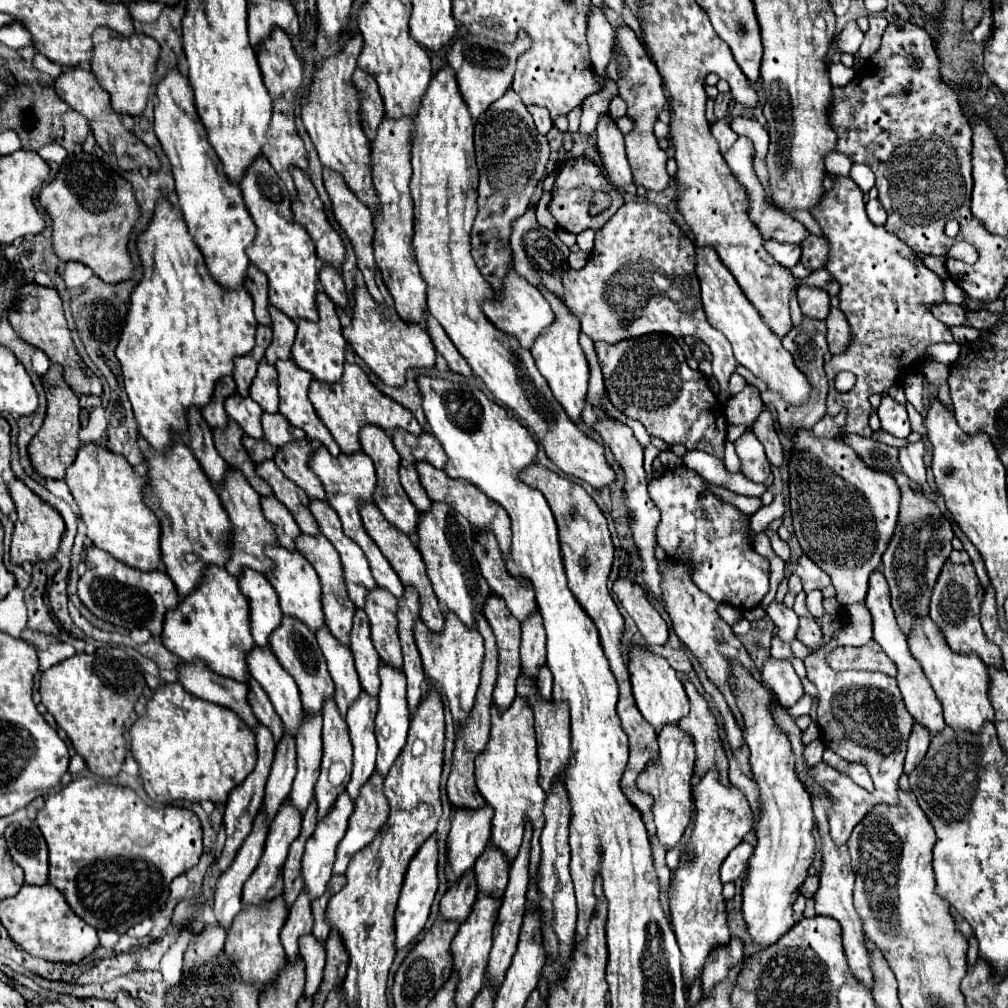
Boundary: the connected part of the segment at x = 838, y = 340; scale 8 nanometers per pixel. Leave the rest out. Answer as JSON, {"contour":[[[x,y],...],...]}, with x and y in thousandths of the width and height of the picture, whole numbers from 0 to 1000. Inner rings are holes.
{"contour":[[[824,306],[820,313],[820,339],[822,339],[822,349],[824,351],[834,351],[844,337],[842,321],[838,312],[832,306]]]}

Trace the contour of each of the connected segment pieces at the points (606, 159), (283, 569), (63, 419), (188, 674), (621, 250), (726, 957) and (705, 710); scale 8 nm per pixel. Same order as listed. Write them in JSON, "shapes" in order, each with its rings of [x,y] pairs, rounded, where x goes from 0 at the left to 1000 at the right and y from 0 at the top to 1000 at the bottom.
{"shapes":[[[[598,115],[592,123],[592,145],[594,145],[594,155],[596,163],[608,181],[612,188],[618,188],[618,185],[628,181],[628,173],[624,167],[624,159],[620,153],[620,143],[618,143],[618,133],[612,127],[612,123],[606,119],[606,115]]],[[[269,542],[263,546],[263,550],[273,556],[273,565],[271,565],[271,569],[265,569],[265,575],[269,577],[269,581],[273,583],[275,591],[277,591],[281,609],[287,613],[295,613],[297,617],[307,621],[307,625],[311,625],[311,629],[314,629],[316,623],[324,621],[322,609],[320,609],[320,599],[318,599],[318,577],[314,573],[314,567],[299,550],[291,550],[291,548],[283,546],[281,542]]],[[[53,361],[49,365],[49,369],[43,373],[43,383],[45,383],[45,391],[47,391],[47,413],[45,413],[41,427],[29,440],[29,454],[39,472],[63,476],[66,464],[72,460],[72,456],[76,452],[76,446],[80,444],[80,437],[76,433],[80,427],[80,415],[78,415],[80,403],[78,403],[76,391],[63,377],[61,363]]],[[[180,657],[178,677],[184,681],[184,685],[193,688],[195,692],[229,702],[233,708],[241,712],[243,718],[247,718],[247,722],[253,724],[257,720],[255,710],[251,708],[251,702],[247,700],[247,692],[245,692],[247,683],[241,677],[219,673],[207,667],[205,661],[201,661],[199,657],[193,657],[193,659]]],[[[624,198],[602,218],[602,222],[596,228],[592,228],[590,246],[582,262],[576,268],[563,268],[559,276],[561,302],[574,315],[576,327],[588,339],[596,337],[602,341],[612,341],[616,337],[634,335],[646,329],[660,329],[670,335],[674,333],[695,335],[705,345],[707,373],[713,377],[713,383],[719,389],[723,373],[729,369],[731,357],[725,349],[725,341],[721,339],[721,335],[713,327],[709,327],[699,315],[689,264],[691,264],[689,242],[674,228],[674,224],[648,200]]],[[[725,931],[725,935],[719,940],[711,940],[705,944],[705,950],[701,950],[699,964],[697,964],[697,988],[705,988],[707,980],[723,970],[723,964],[737,954],[737,935],[733,931]]],[[[678,671],[680,687],[684,690],[686,706],[674,716],[674,722],[680,724],[688,732],[688,740],[691,746],[691,756],[689,756],[689,776],[693,776],[703,764],[711,762],[713,764],[713,776],[723,780],[721,772],[721,750],[715,740],[715,732],[711,726],[711,714],[705,708],[699,692],[689,685],[689,681]]]]}

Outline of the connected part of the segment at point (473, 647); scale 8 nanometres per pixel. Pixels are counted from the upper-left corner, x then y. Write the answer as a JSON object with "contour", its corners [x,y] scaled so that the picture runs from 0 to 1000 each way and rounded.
{"contour":[[[443,607],[441,609],[441,623],[439,629],[430,629],[418,615],[412,619],[412,637],[416,641],[416,649],[420,653],[420,665],[430,677],[430,681],[436,681],[438,688],[441,690],[451,722],[455,724],[469,702],[471,688],[475,683],[477,675],[477,663],[479,663],[479,651],[481,651],[481,641],[479,633],[473,625],[463,625],[463,621],[457,619],[457,615]]]}

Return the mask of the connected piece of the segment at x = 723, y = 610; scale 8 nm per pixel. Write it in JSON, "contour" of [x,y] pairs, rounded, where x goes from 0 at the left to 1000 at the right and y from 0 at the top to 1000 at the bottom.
{"contour":[[[715,599],[715,601],[713,601],[713,611],[723,620],[727,620],[737,613],[737,609],[735,609],[731,603],[721,601],[721,599]]]}

